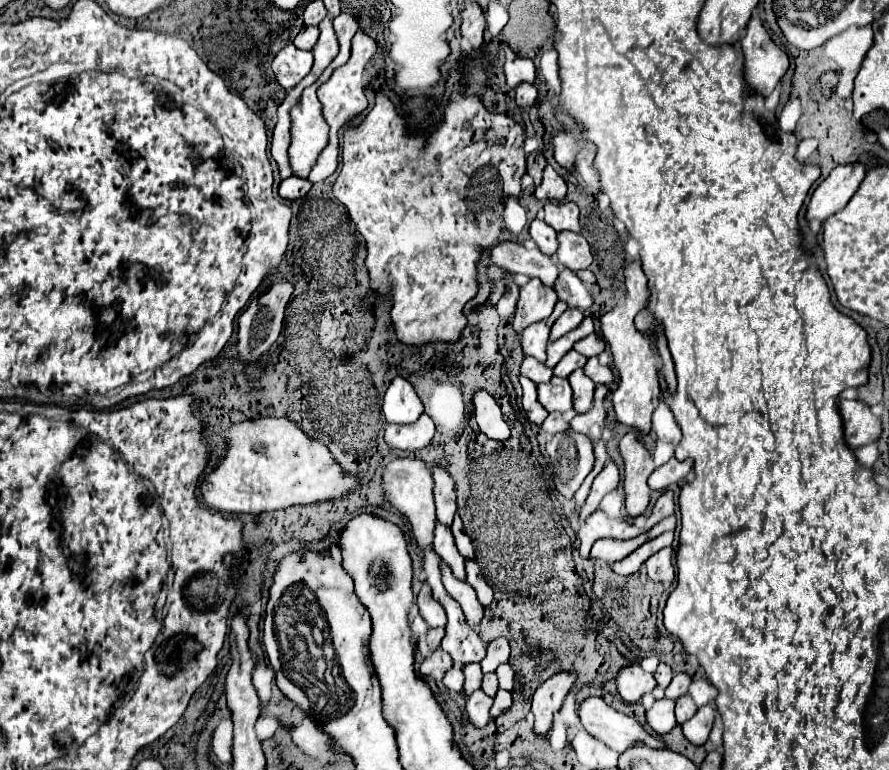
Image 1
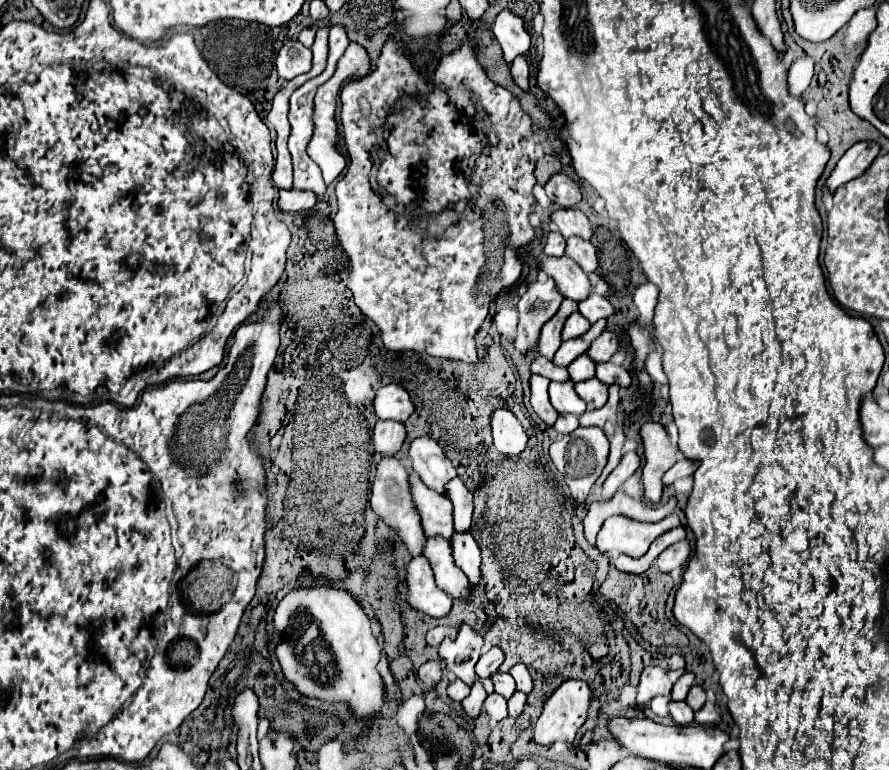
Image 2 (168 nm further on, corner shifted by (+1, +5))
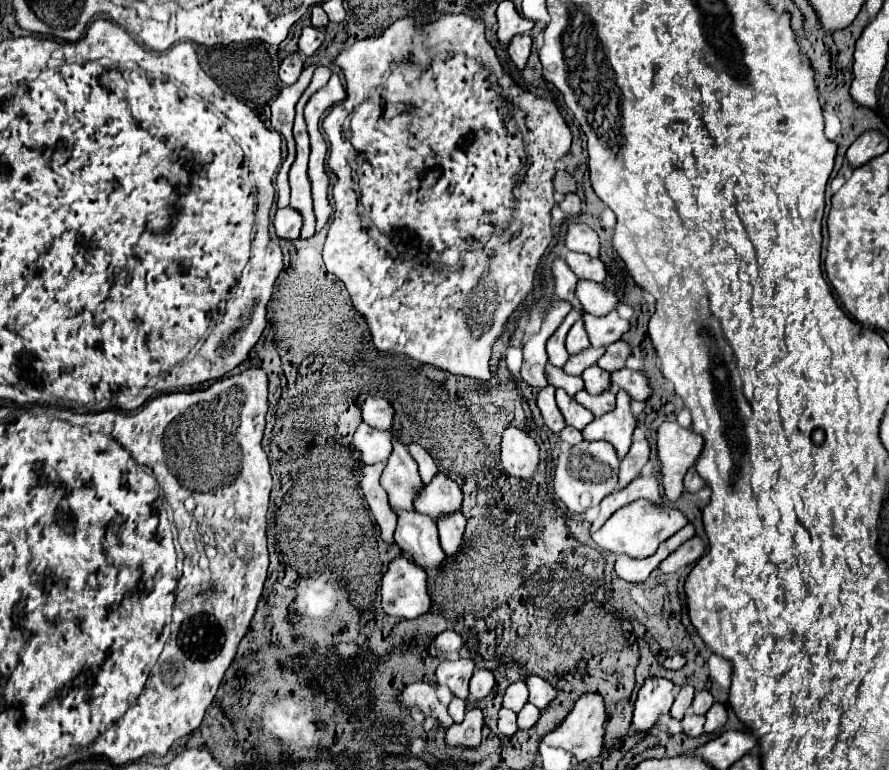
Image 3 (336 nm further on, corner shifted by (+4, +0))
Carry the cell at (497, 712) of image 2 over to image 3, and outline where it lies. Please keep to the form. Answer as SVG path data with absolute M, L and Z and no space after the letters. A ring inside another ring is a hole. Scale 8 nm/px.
M501 708L501 712L499 712L499 730L505 736L513 736L519 730L519 726L517 726L517 714L511 712L511 710L507 710L507 708Z

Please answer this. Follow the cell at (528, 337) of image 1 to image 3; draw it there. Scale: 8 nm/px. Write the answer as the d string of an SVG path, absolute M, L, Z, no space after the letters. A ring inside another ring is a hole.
M571 310L571 312L567 314L567 318L561 322L561 326L557 328L557 332L555 332L555 334L549 338L549 342L547 342L549 362L551 362L553 366L557 366L557 368L563 368L565 362L569 360L569 352L567 352L567 348L565 348L565 336L567 336L569 328L571 328L579 318L581 318L581 314L579 314L577 310Z

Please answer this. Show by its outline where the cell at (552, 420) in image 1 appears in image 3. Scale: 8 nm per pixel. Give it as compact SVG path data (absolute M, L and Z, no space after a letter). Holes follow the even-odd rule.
M567 426L559 436L561 436L563 442L567 442L567 444L571 444L571 446L573 446L573 444L579 444L579 442L583 440L581 432L579 432L577 428L573 428L573 426Z

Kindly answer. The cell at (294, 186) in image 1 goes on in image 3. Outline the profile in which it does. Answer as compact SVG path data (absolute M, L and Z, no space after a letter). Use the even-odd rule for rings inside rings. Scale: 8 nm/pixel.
M279 208L275 214L275 232L279 238L283 240L297 240L299 238L299 230L301 230L301 214L293 208Z

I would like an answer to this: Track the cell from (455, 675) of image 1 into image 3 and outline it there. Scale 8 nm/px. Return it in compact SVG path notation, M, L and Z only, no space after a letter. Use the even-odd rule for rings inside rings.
M453 698L451 704L449 704L449 714L455 722L463 722L463 716L465 716L465 710L467 710L467 704L465 700L461 698Z

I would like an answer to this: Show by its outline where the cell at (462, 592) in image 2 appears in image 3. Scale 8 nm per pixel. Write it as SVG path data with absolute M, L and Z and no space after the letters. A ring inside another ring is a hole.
M393 510L393 512L397 514L395 542L403 548L403 552L411 554L415 564L421 568L439 566L445 558L445 552L441 550L439 544L435 520L415 510Z

